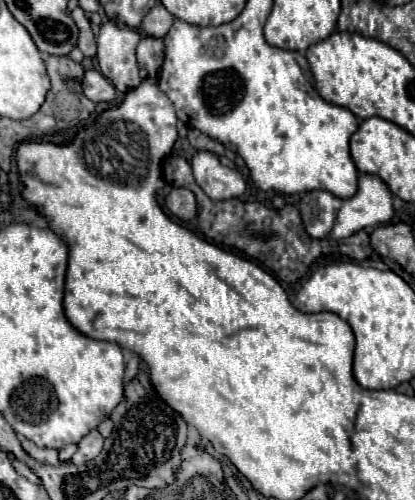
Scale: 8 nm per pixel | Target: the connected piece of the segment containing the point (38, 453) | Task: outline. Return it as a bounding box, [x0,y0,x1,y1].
[21,437,59,465]

